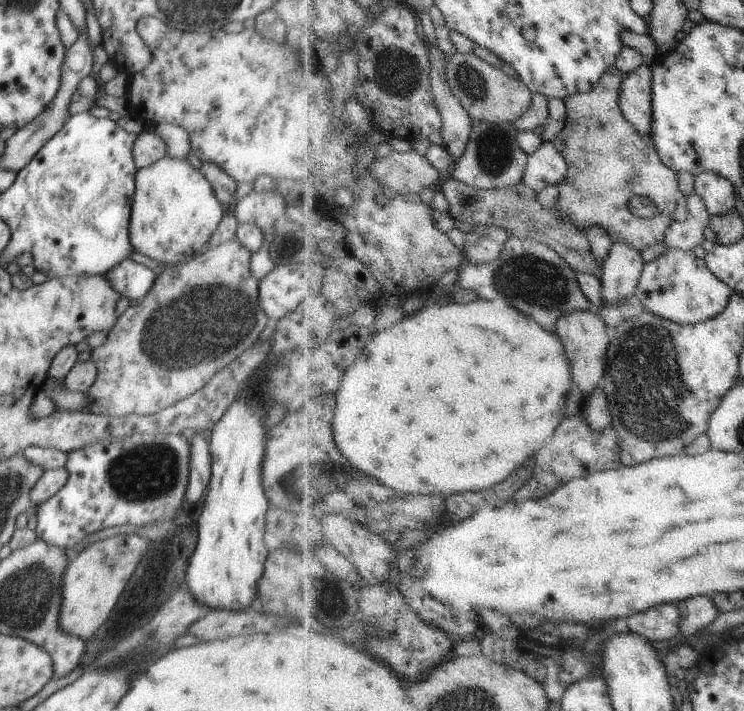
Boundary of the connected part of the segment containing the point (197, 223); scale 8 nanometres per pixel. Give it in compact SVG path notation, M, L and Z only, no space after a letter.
M161 158L150 166L137 169L135 174L135 191L131 199L128 227L130 244L134 252L140 252L166 266L176 265L201 252L216 232L226 211L204 174L196 170L186 158Z

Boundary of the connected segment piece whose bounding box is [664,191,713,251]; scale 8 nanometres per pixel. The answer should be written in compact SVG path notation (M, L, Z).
M695 194L690 197L690 218L686 222L675 222L669 230L668 238L664 244L669 249L682 249L685 251L696 250L704 244L704 232L711 228L713 216L708 210L706 200L702 194Z

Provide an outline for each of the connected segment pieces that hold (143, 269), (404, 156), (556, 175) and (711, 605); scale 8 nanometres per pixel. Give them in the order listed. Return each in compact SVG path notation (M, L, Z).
M126 258L104 274L106 282L129 300L141 301L150 292L156 274L152 269Z
M416 150L407 152L394 151L384 158L376 157L371 165L372 174L382 182L382 190L390 188L398 194L422 194L426 188L438 187L442 172L434 166L427 155L422 156Z
M545 141L536 154L530 155L523 182L541 193L548 186L561 185L569 172L570 164L564 152L555 142Z
M696 596L696 598L684 600L679 606L682 612L682 635L688 638L708 630L722 613L718 604L708 596Z

